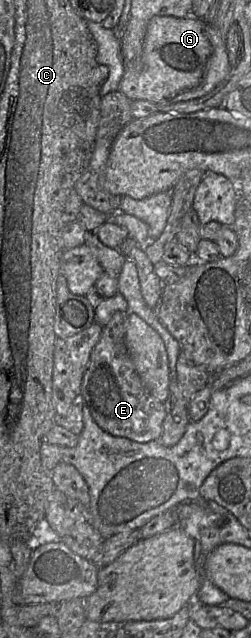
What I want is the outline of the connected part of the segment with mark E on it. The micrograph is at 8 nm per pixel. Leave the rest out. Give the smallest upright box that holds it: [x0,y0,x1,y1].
[81,311,166,443]

